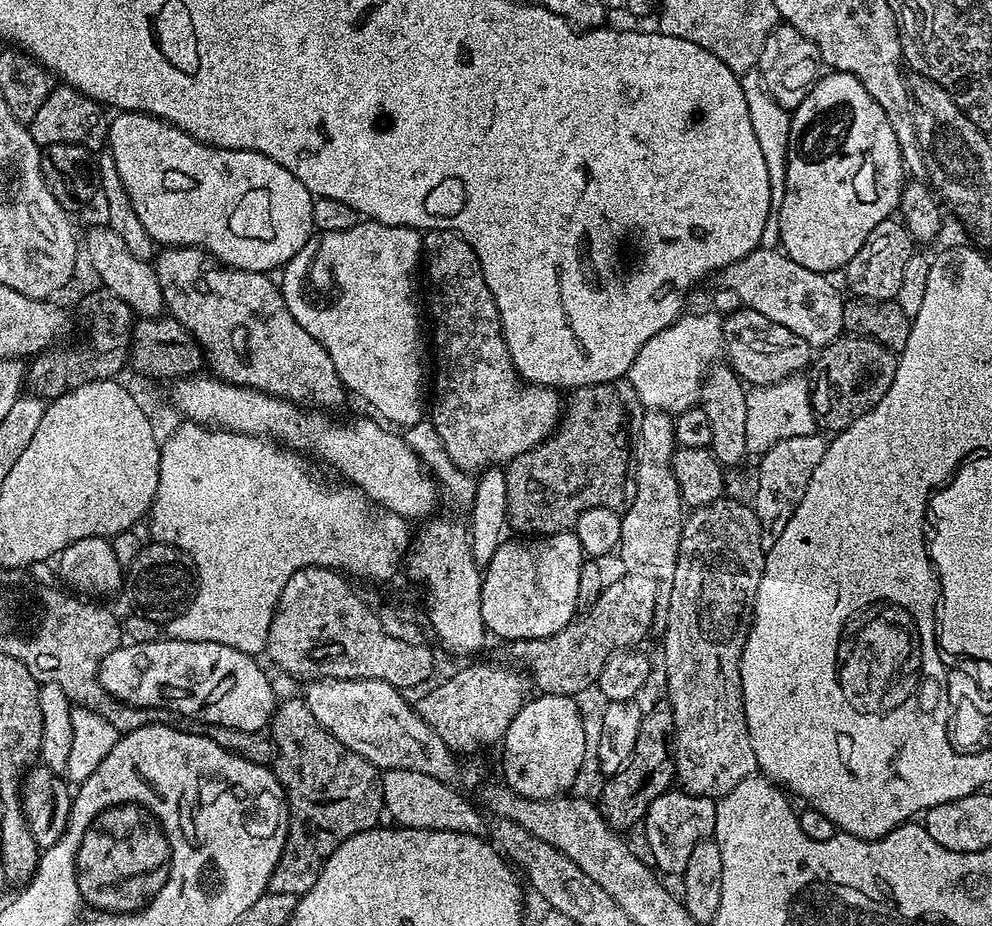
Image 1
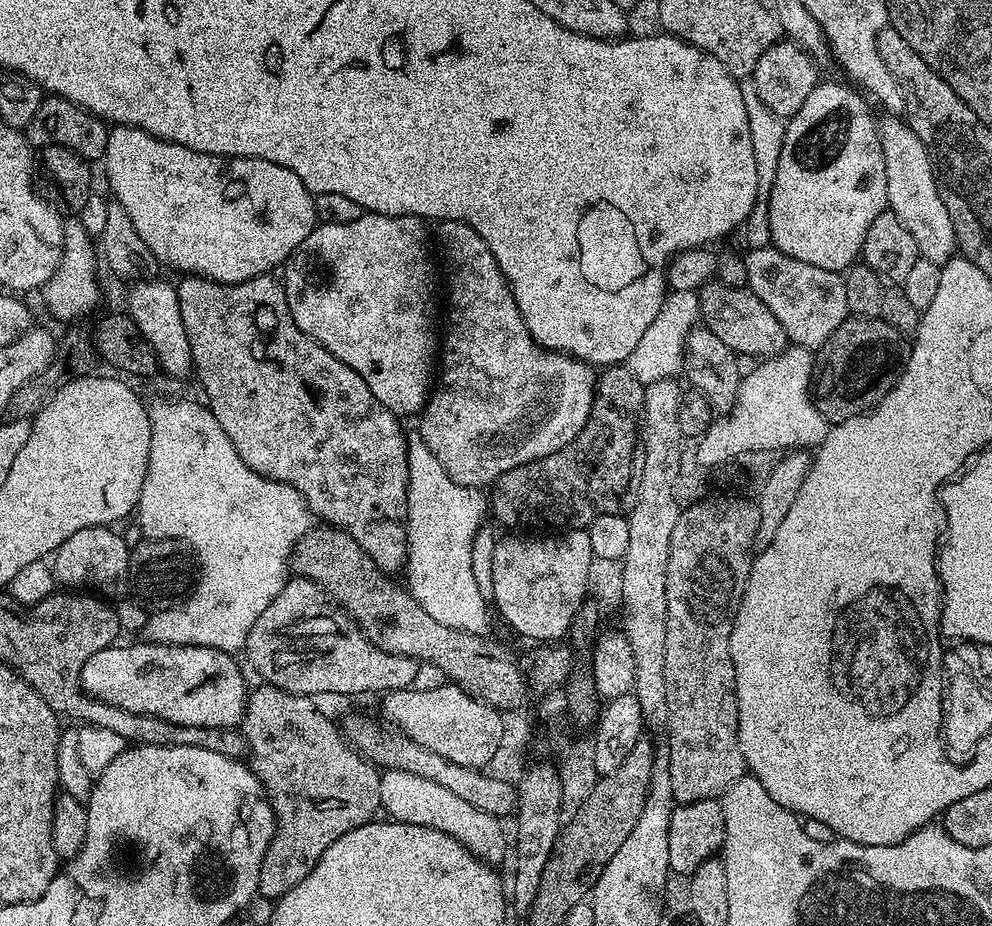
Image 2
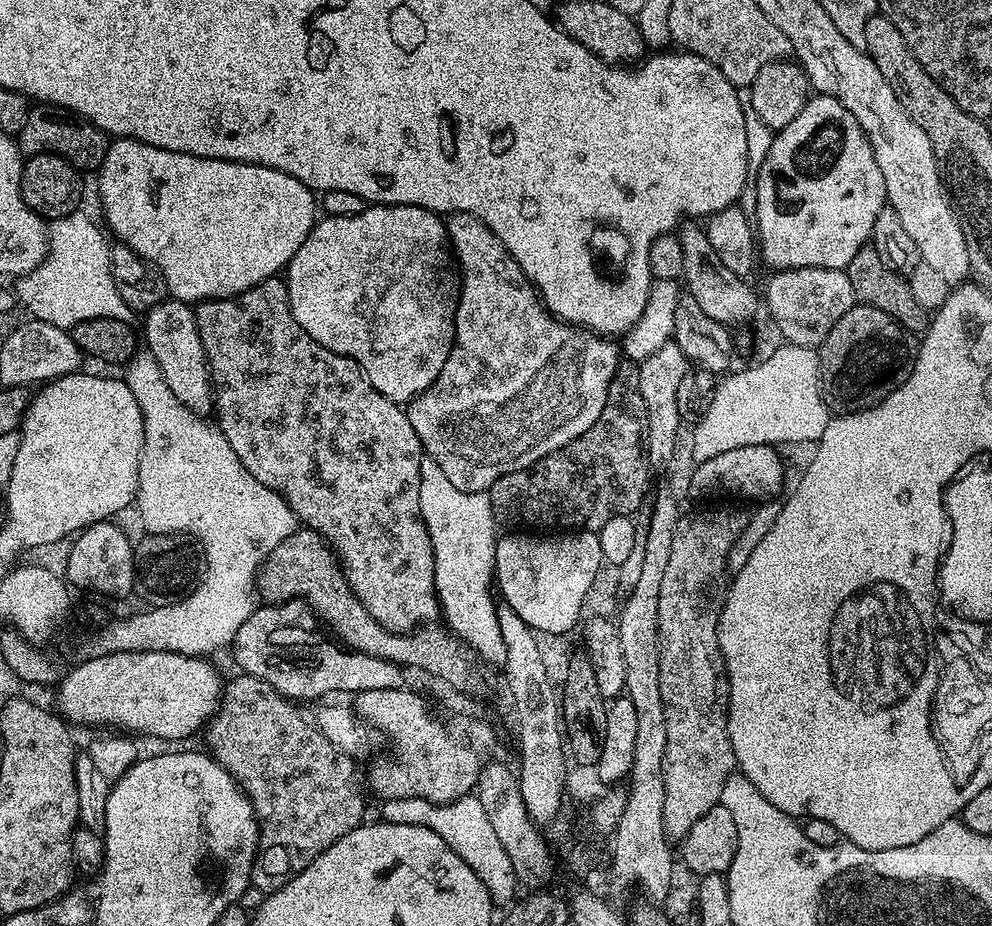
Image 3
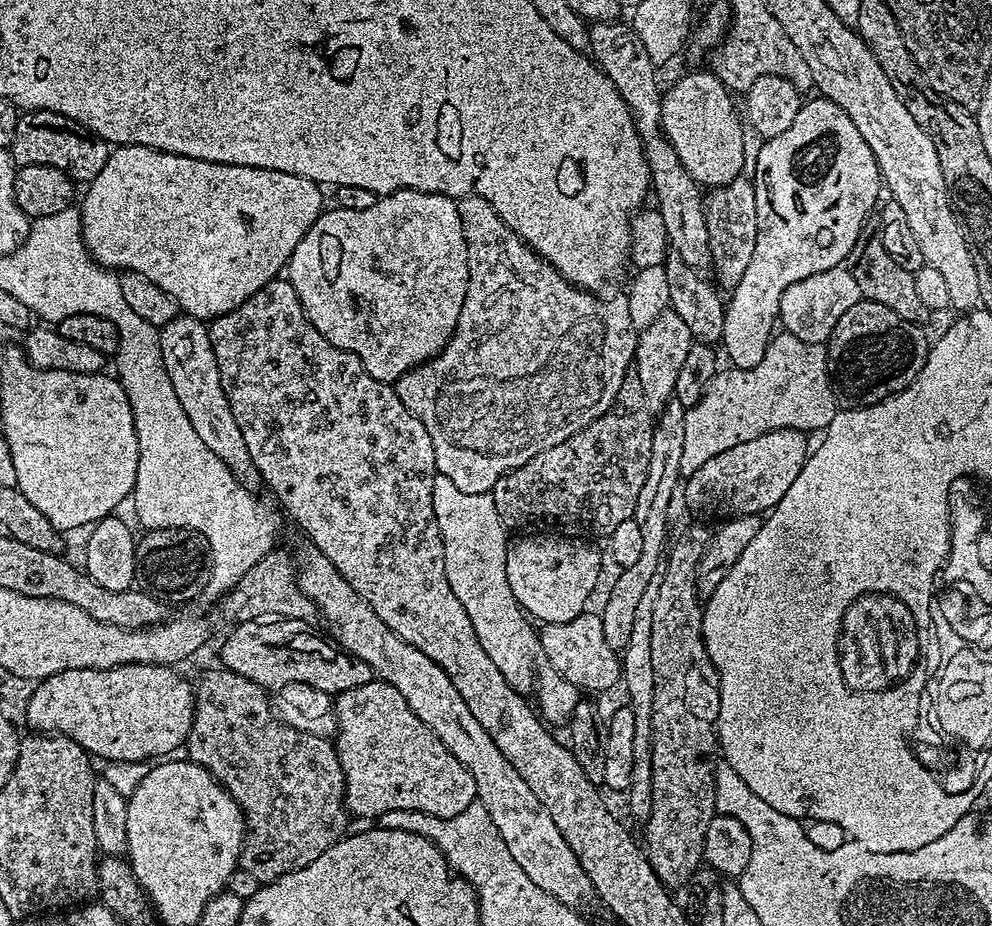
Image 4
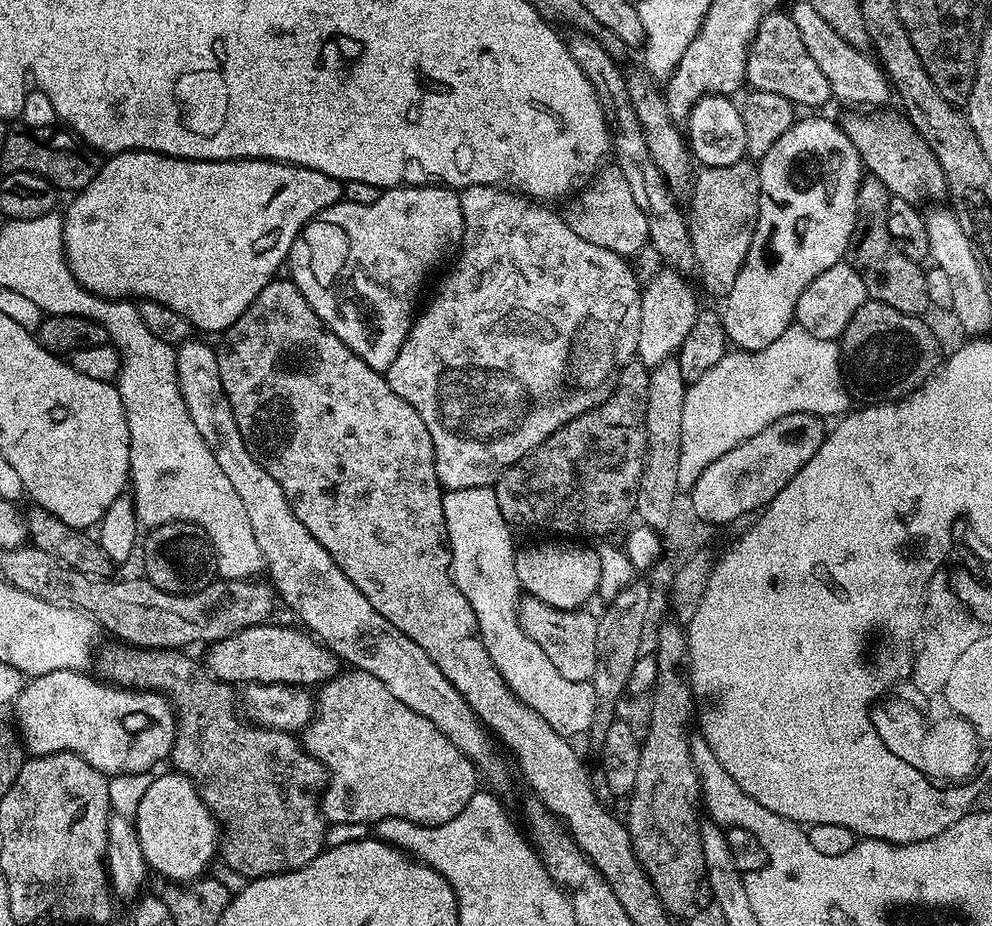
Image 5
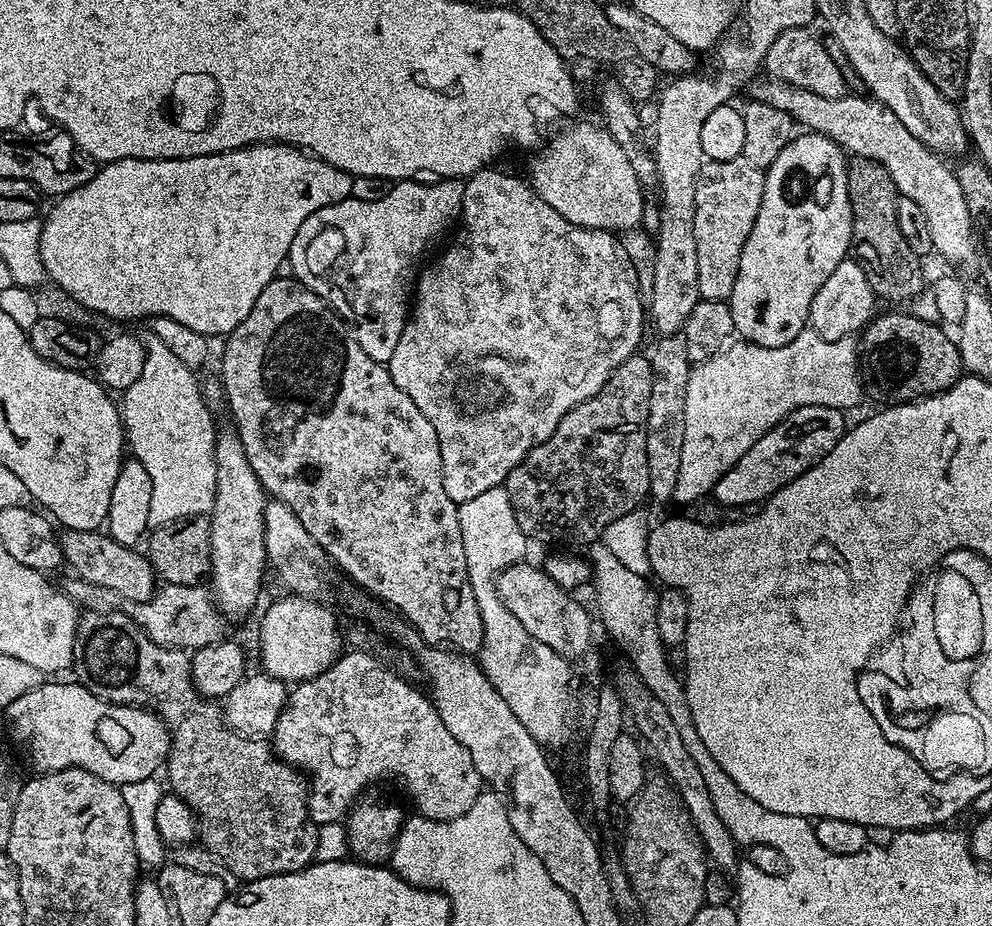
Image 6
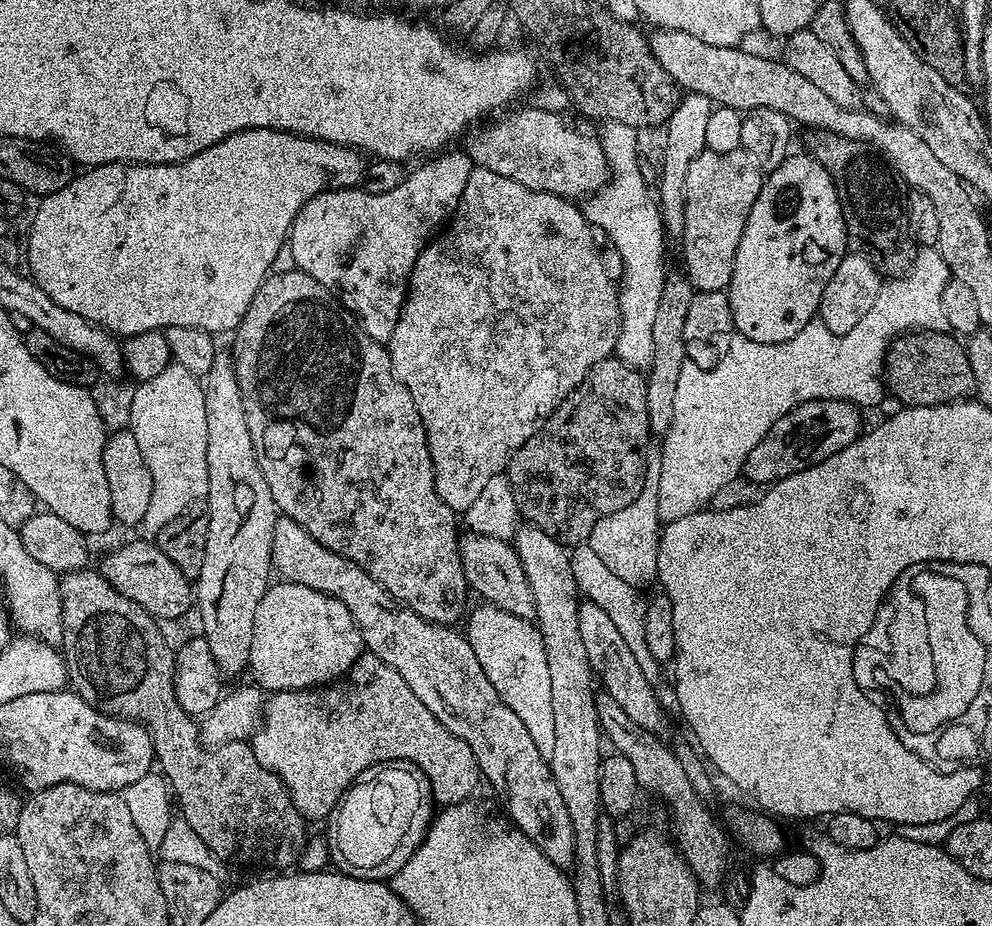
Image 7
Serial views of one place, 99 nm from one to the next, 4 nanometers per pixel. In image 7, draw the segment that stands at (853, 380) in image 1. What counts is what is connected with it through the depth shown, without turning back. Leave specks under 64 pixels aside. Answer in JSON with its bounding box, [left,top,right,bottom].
[883,330,976,408]

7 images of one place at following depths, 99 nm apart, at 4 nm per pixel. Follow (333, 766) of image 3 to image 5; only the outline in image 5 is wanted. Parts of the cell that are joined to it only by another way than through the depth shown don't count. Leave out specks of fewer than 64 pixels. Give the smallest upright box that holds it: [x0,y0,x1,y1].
[95,647,328,878]

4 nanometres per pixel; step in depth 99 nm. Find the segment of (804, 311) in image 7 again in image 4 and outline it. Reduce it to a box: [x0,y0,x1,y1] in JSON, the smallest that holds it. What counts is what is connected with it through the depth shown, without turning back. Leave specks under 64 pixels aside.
[720,98,882,368]

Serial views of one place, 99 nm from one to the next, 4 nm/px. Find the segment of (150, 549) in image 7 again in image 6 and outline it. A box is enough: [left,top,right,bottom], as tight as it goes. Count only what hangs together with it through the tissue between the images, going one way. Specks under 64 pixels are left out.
[59,530,158,605]

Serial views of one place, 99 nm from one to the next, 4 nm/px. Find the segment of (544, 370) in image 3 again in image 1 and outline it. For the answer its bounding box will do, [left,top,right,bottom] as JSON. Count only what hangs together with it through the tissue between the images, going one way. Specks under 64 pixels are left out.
[422,230,562,474]

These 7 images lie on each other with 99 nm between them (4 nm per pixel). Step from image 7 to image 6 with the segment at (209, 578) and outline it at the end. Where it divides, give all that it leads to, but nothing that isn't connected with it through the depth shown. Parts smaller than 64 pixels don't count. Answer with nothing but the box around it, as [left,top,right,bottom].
[210,430,268,618]

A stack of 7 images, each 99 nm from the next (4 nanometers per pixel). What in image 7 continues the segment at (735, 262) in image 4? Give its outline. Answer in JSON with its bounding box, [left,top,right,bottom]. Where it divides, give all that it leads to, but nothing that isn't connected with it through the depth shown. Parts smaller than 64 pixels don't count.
[682,148,765,292]

